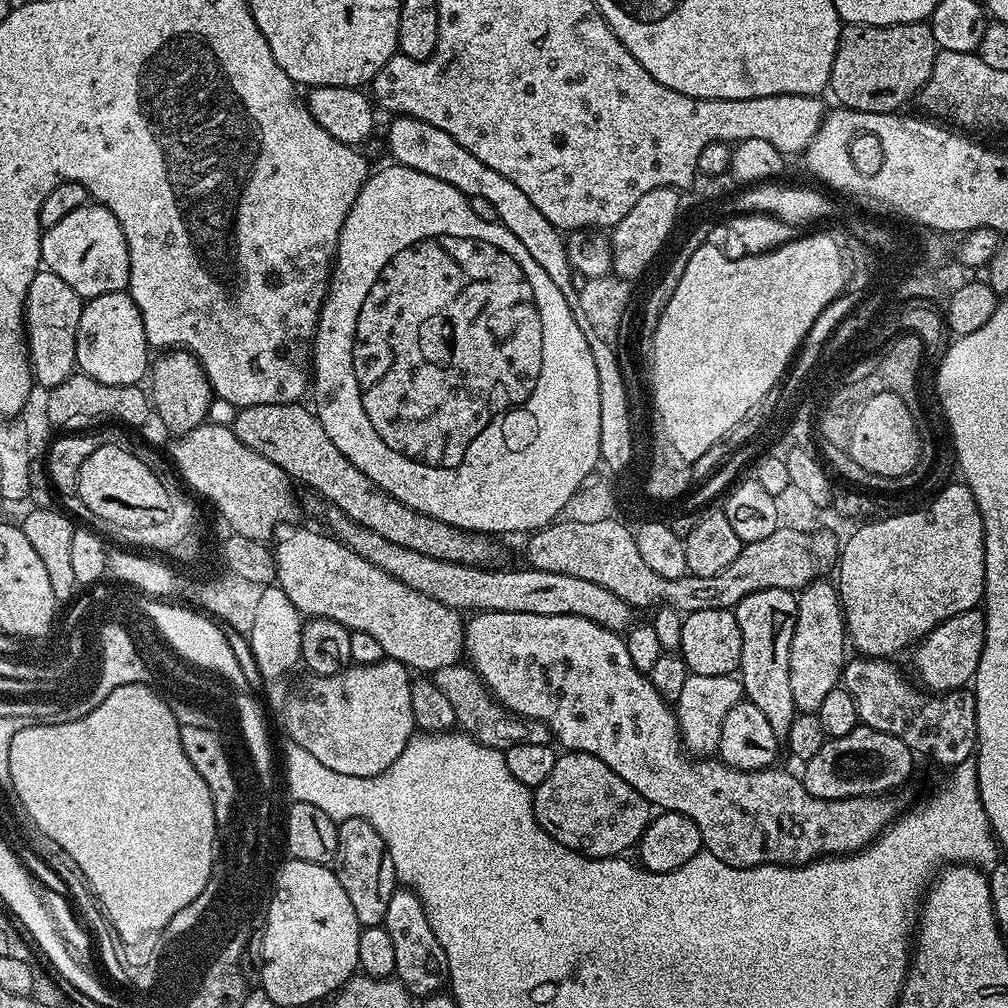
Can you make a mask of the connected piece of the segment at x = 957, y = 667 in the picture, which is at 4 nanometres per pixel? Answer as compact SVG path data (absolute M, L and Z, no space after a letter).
M979 607L946 618L946 622L930 630L930 634L926 634L911 653L912 664L920 675L919 683L932 694L967 689L976 679L978 662L982 662L985 642L986 618Z

